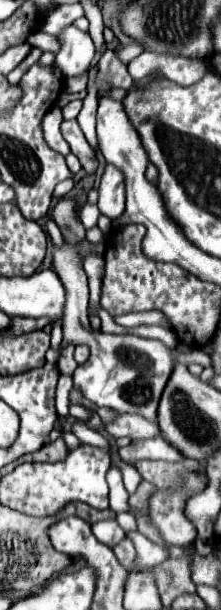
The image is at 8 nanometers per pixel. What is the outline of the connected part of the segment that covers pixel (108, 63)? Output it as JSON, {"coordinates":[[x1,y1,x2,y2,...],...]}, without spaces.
{"coordinates":[[106,50,104,56,100,58,98,66,96,66,96,88,100,88,102,84,110,84,114,88,124,88,128,90,134,80,128,74,128,66,114,54,114,50]]}

